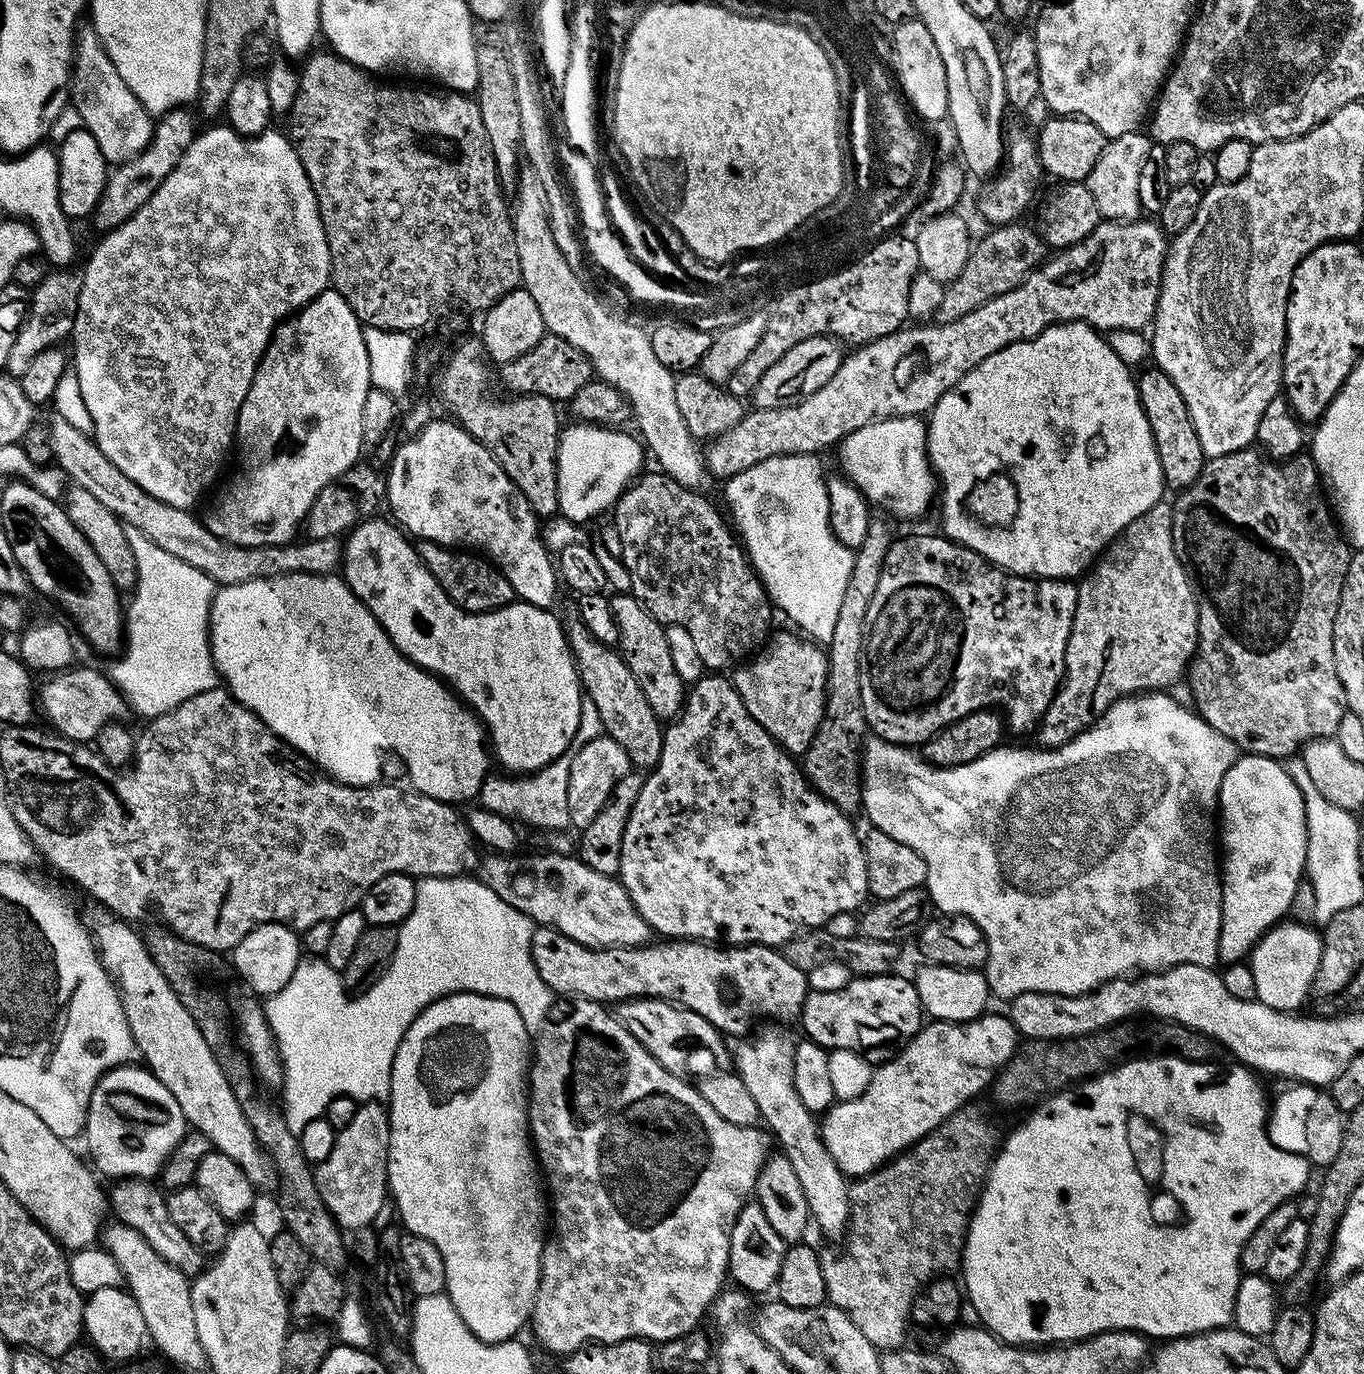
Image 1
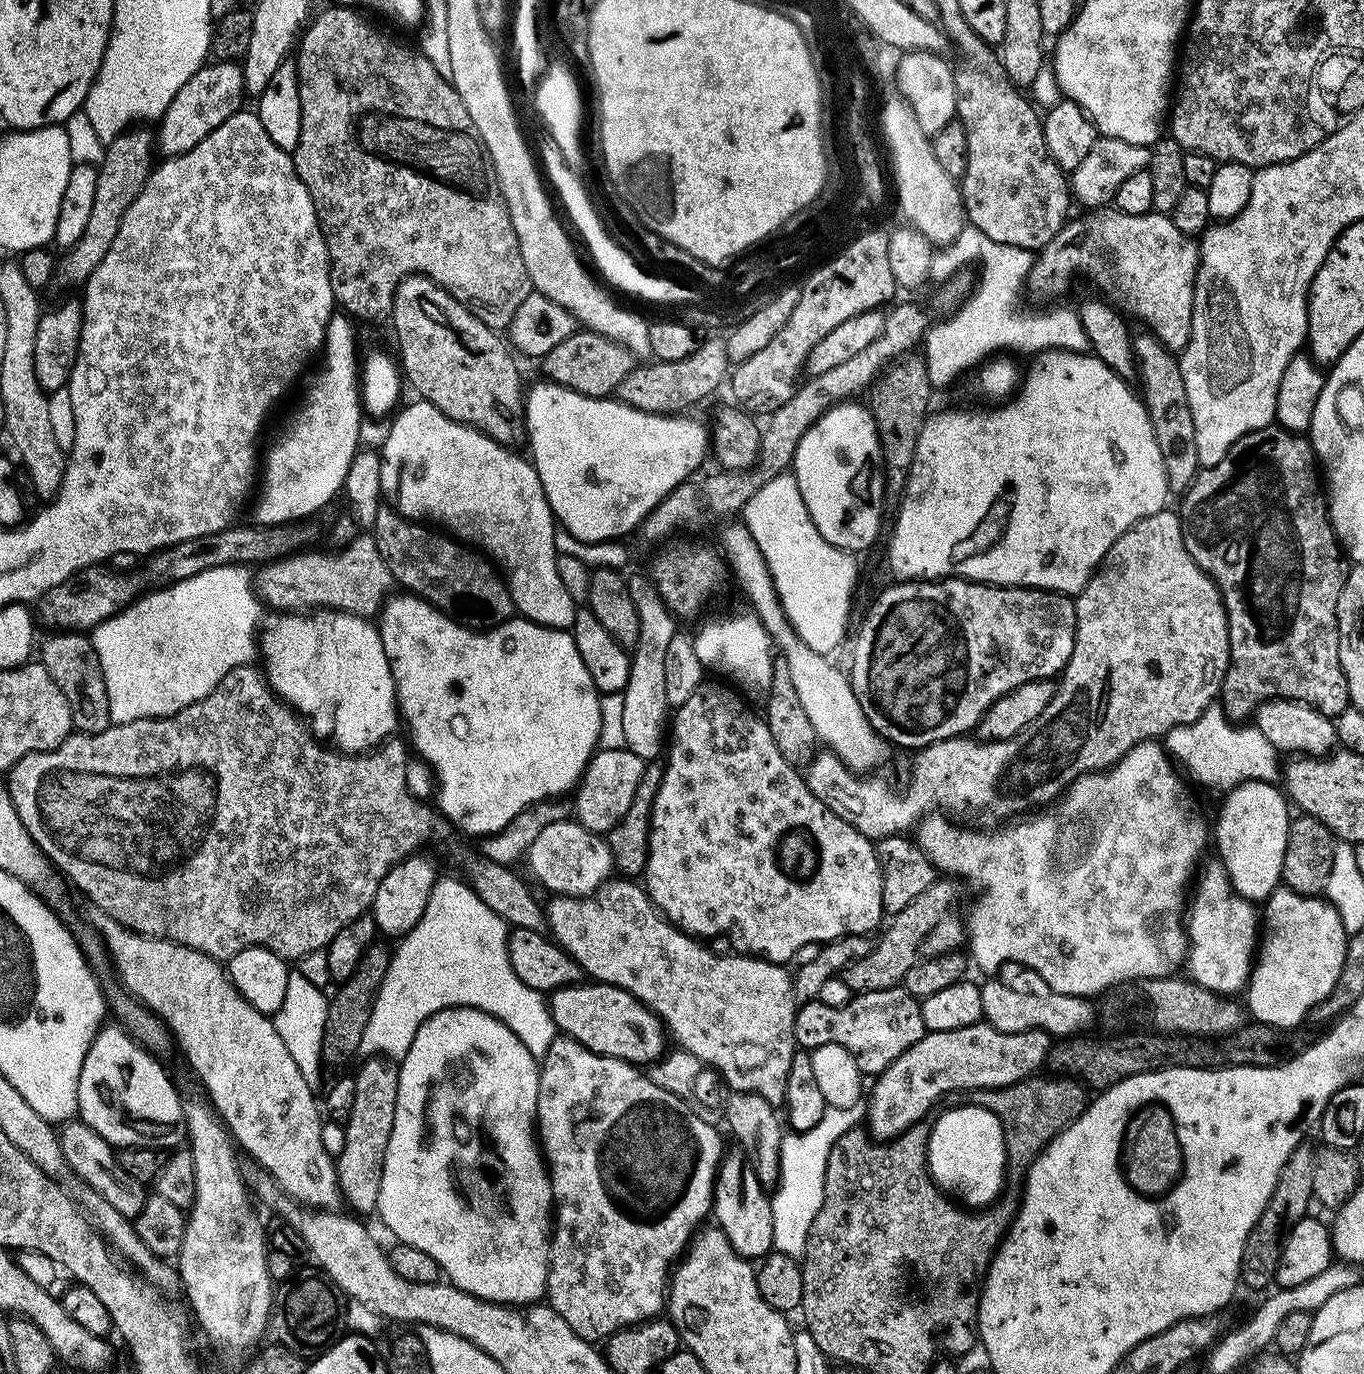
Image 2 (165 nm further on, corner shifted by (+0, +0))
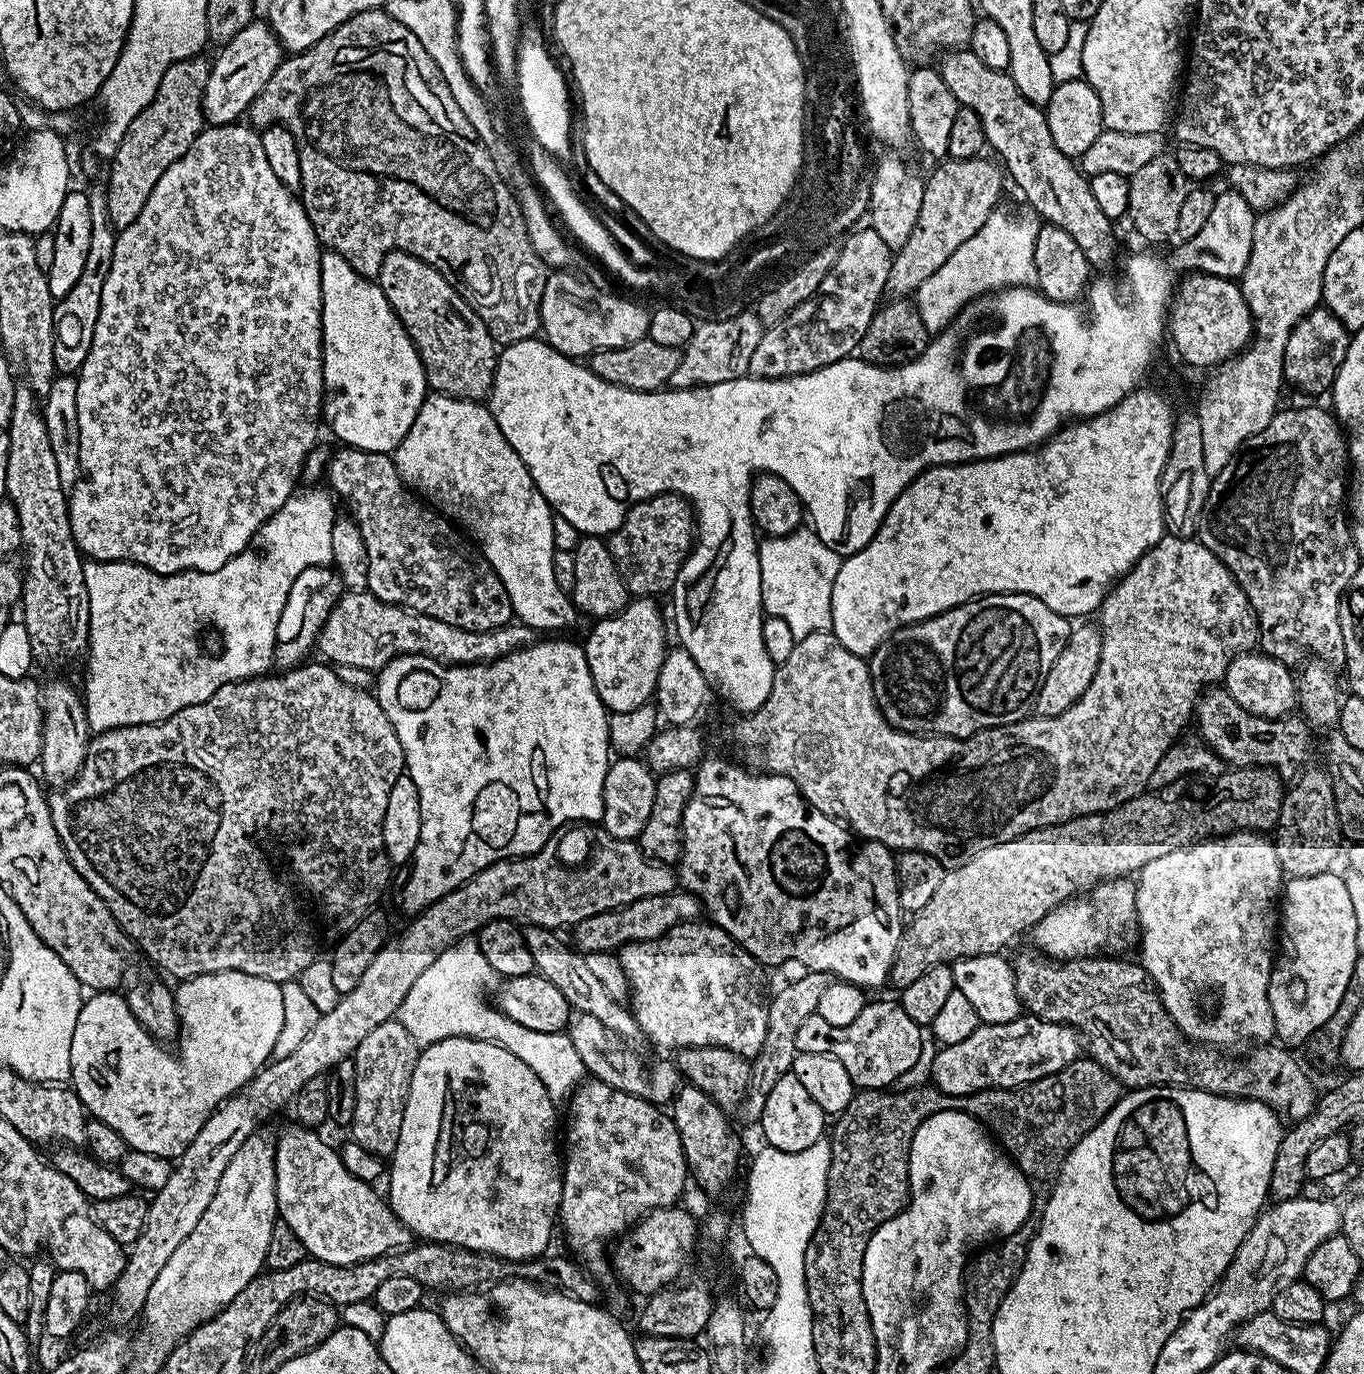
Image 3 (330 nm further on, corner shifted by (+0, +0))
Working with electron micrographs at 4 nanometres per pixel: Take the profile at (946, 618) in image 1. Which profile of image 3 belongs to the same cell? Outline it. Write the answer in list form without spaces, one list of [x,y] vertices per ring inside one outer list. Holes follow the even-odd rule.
[[[1021,592],[977,596],[929,620],[906,624],[878,645],[868,660],[878,710],[886,722],[913,734],[967,738],[984,728],[1016,724],[1029,715],[1035,694],[1058,654],[1062,654],[1072,629],[1069,617]]]

